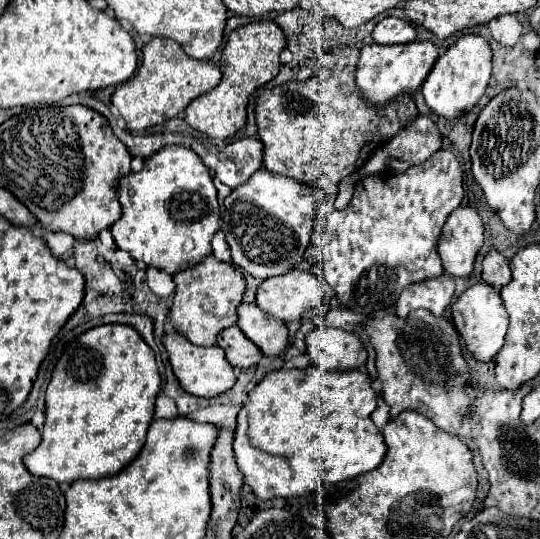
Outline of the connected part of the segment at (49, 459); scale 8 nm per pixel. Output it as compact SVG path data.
M109 323L81 333L77 341L71 343L59 357L53 377L47 385L47 419L43 427L43 441L33 453L25 455L27 471L37 477L51 477L57 483L73 483L77 479L99 479L119 473L139 455L145 443L145 433L153 421L153 407L159 387L161 377L155 365L155 355L133 327Z

